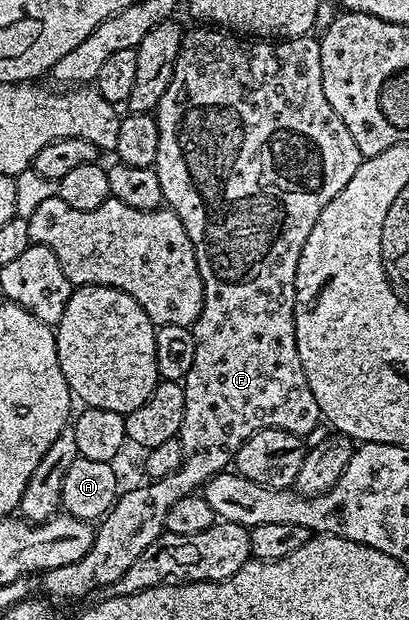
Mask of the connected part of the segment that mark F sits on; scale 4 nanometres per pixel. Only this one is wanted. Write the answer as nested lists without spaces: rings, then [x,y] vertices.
[[[196,25],[192,32],[185,34],[180,40],[180,52],[178,53],[178,61],[174,69],[174,77],[170,81],[170,85],[166,89],[166,93],[162,93],[162,101],[157,105],[154,112],[156,116],[156,124],[158,125],[158,157],[156,158],[156,172],[158,173],[158,185],[162,185],[162,193],[164,194],[164,203],[173,211],[174,214],[182,221],[182,225],[186,225],[186,233],[190,237],[190,241],[194,245],[194,253],[198,257],[198,273],[202,277],[202,289],[204,290],[204,304],[202,305],[202,313],[196,318],[195,323],[192,324],[191,329],[196,338],[196,348],[194,349],[194,365],[190,365],[190,373],[186,373],[186,377],[182,381],[184,384],[184,396],[186,397],[186,413],[182,417],[182,425],[180,426],[179,441],[180,449],[184,453],[184,461],[174,473],[170,473],[161,479],[153,479],[145,482],[145,487],[136,487],[133,491],[128,491],[119,496],[116,502],[112,504],[112,508],[108,510],[108,514],[103,519],[99,520],[96,527],[96,536],[90,545],[90,549],[86,553],[86,557],[82,557],[82,561],[74,561],[74,565],[62,565],[55,567],[49,571],[43,572],[42,579],[44,579],[43,594],[49,600],[52,599],[80,599],[83,595],[88,595],[91,591],[96,591],[99,587],[104,589],[111,588],[114,581],[118,581],[118,577],[122,577],[122,573],[126,573],[126,569],[130,569],[130,565],[134,565],[134,561],[138,561],[138,556],[142,554],[142,549],[146,549],[146,545],[150,545],[150,541],[154,541],[159,535],[163,535],[164,522],[166,521],[166,513],[170,509],[170,505],[174,505],[174,501],[179,501],[182,497],[199,492],[203,488],[204,482],[210,477],[214,477],[219,471],[225,470],[235,460],[238,449],[249,439],[254,433],[258,433],[262,429],[270,429],[271,427],[281,427],[286,433],[294,433],[295,435],[306,437],[314,429],[314,425],[318,425],[322,421],[320,410],[318,409],[318,401],[314,401],[314,393],[310,393],[310,385],[306,381],[306,373],[302,369],[302,361],[298,357],[298,345],[296,344],[296,270],[298,269],[298,257],[302,257],[302,245],[306,245],[306,237],[310,237],[310,229],[314,229],[314,221],[318,221],[318,217],[322,213],[322,209],[326,205],[330,205],[330,201],[334,197],[338,197],[338,193],[346,185],[346,181],[350,181],[350,177],[354,177],[354,173],[359,169],[362,162],[362,156],[358,145],[354,145],[354,137],[350,137],[350,129],[346,129],[346,125],[342,125],[342,117],[338,117],[338,113],[334,113],[334,109],[330,109],[330,101],[326,101],[326,89],[322,89],[322,57],[320,56],[320,41],[319,38],[313,37],[311,34],[300,35],[297,39],[282,39],[279,41],[253,41],[248,37],[241,37],[236,33],[229,33],[223,29],[213,29],[208,25]]]

